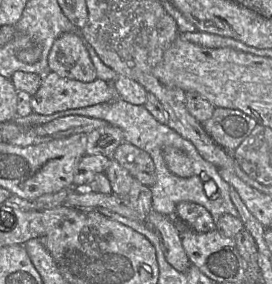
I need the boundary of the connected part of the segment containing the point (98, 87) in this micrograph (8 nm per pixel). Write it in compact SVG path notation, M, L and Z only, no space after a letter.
M53 71L42 76L42 82L34 95L31 95L30 105L34 113L50 115L68 109L84 108L112 100L108 83L99 78L92 82L63 78Z

